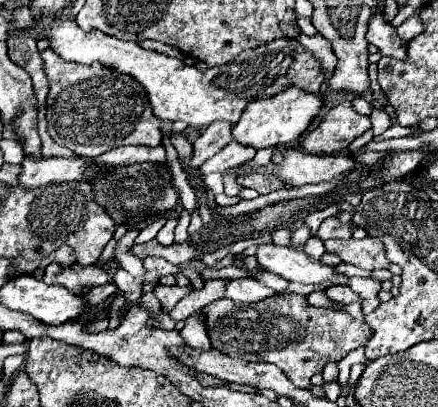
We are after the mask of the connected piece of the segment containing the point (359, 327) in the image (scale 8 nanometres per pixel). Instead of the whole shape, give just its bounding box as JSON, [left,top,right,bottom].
[197,292,371,388]

